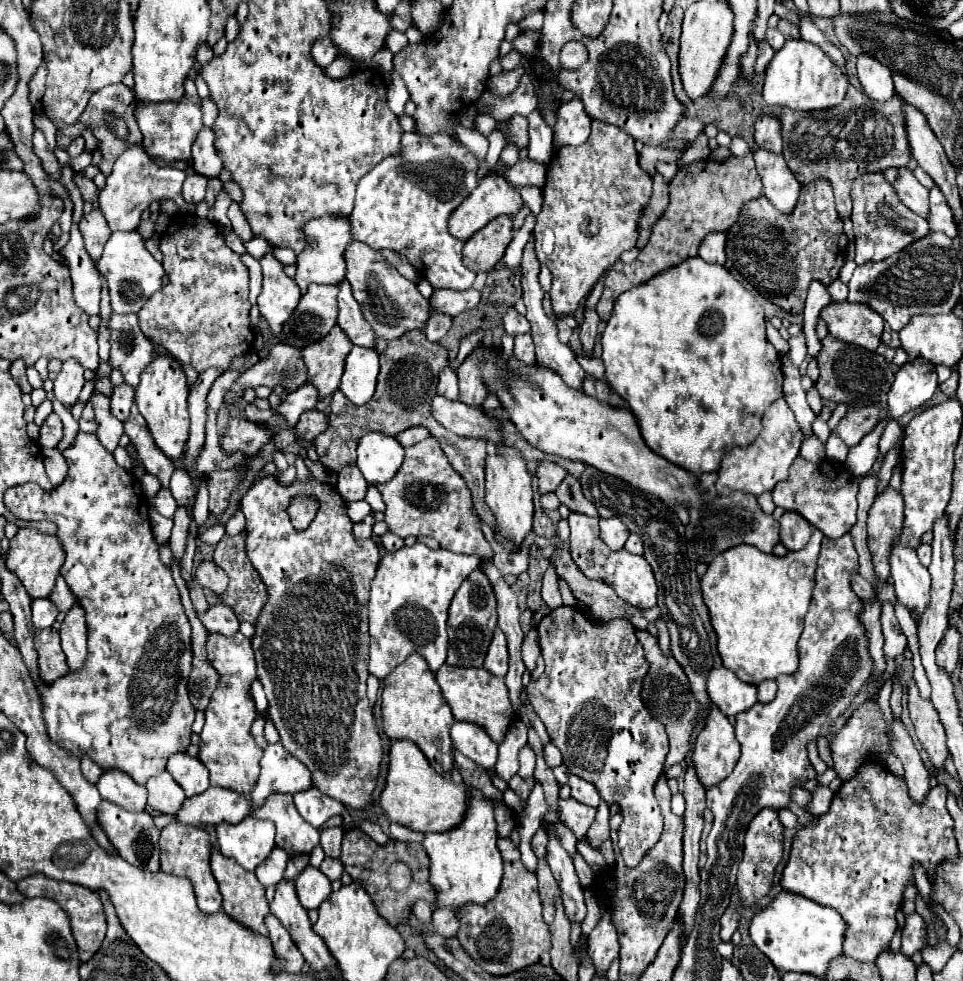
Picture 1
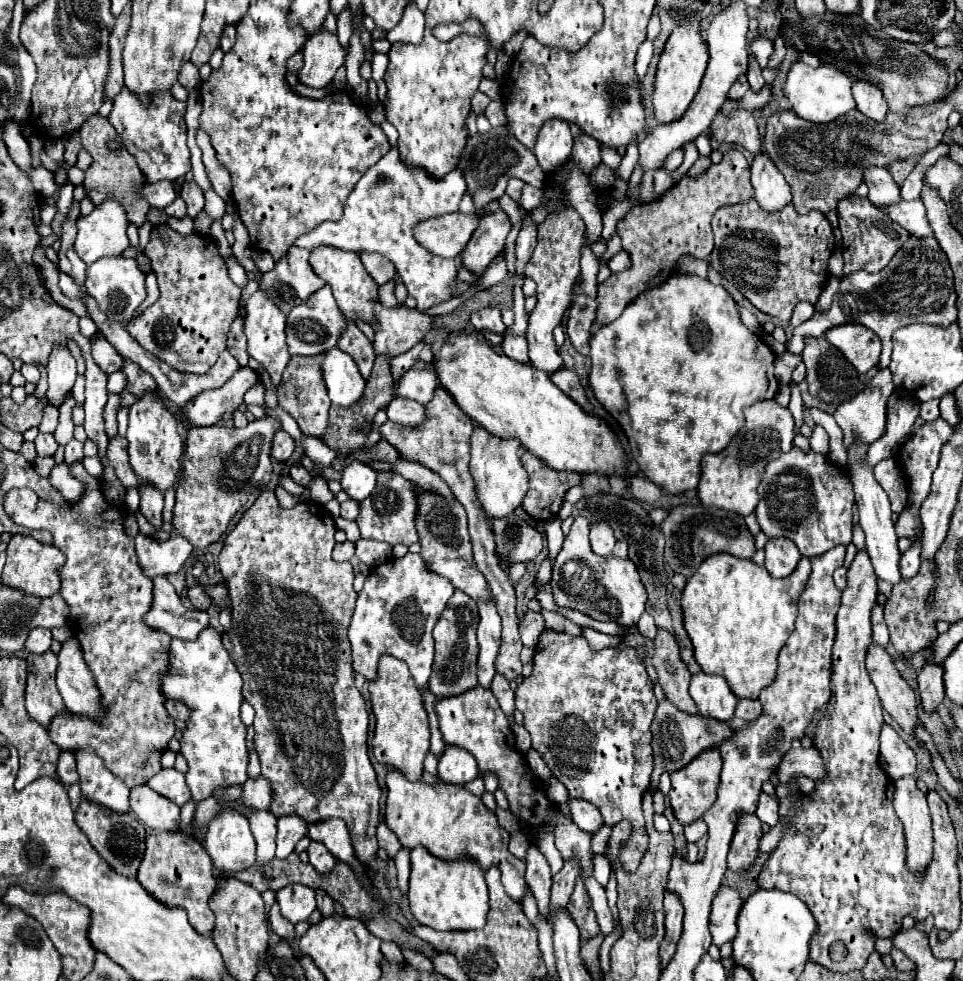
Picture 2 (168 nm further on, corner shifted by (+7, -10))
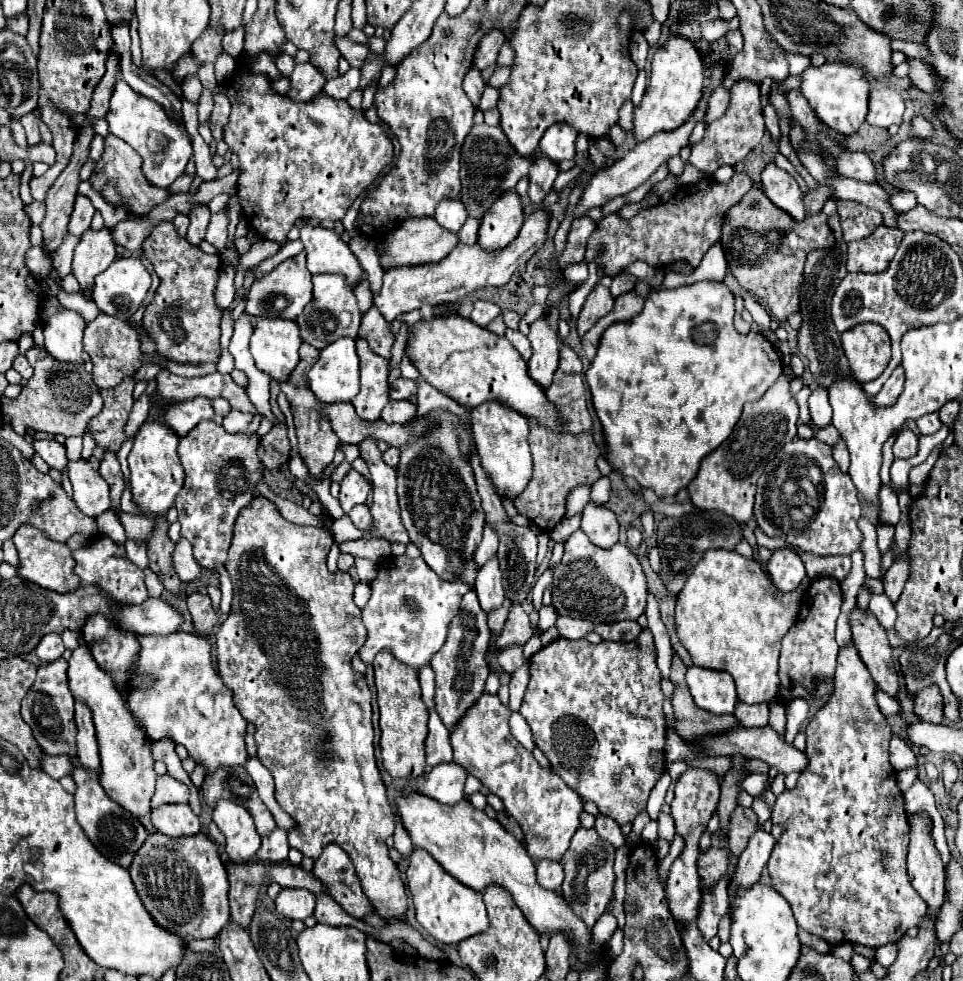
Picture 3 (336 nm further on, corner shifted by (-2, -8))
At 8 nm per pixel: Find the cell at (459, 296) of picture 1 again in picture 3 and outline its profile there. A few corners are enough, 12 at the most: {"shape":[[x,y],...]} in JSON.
{"shape":[[373,306],[361,320],[359,336],[391,360],[395,334]]}

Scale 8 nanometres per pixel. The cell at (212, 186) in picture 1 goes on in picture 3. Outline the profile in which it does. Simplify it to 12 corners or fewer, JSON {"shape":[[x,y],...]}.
{"shape":[[203,90],[197,110],[199,124],[205,124],[213,112],[213,94]]}

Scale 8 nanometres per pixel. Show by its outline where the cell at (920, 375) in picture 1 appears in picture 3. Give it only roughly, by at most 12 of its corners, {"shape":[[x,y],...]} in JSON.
{"shape":[[901,430],[893,446],[895,458],[917,454],[913,430]]}

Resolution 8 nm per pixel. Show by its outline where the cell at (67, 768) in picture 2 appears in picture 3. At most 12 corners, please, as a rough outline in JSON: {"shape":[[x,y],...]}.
{"shape":[[69,754],[45,756],[43,772],[61,780],[77,768]]}

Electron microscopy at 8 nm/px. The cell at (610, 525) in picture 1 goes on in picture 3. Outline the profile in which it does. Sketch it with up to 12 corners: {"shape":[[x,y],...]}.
{"shape":[[587,504],[581,528],[599,548],[619,542],[619,522],[603,506]]}

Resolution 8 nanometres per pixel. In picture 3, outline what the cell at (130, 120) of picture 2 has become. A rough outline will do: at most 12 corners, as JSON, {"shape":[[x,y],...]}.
{"shape":[[123,80],[109,132],[143,158],[143,174],[167,188],[193,146],[183,122]]}

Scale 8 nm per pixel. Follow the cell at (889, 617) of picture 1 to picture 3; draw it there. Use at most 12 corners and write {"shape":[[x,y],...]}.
{"shape":[[875,594],[869,610],[885,630],[895,626],[895,608],[885,594]]}

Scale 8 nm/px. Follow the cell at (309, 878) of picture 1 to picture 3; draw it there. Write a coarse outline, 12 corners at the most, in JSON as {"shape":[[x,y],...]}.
{"shape":[[283,888],[275,898],[277,912],[305,920],[315,912],[315,894]]}

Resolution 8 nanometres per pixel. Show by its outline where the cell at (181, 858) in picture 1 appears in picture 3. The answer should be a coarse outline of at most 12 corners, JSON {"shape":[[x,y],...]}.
{"shape":[[155,832],[129,872],[167,930],[215,938],[227,870],[209,836]]}

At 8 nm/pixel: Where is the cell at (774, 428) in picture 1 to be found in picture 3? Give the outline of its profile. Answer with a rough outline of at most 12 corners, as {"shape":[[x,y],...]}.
{"shape":[[783,374],[747,402],[701,460],[689,494],[703,510],[753,518],[757,480],[797,438]]}

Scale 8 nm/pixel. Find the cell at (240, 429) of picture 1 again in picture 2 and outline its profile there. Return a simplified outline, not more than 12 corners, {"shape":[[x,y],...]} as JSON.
{"shape":[[280,422],[186,432],[172,526],[218,542],[272,480]]}

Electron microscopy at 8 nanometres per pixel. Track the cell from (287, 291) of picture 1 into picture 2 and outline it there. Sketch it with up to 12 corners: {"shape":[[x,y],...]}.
{"shape":[[266,292],[248,300],[248,356],[278,386],[290,352],[286,316]]}

